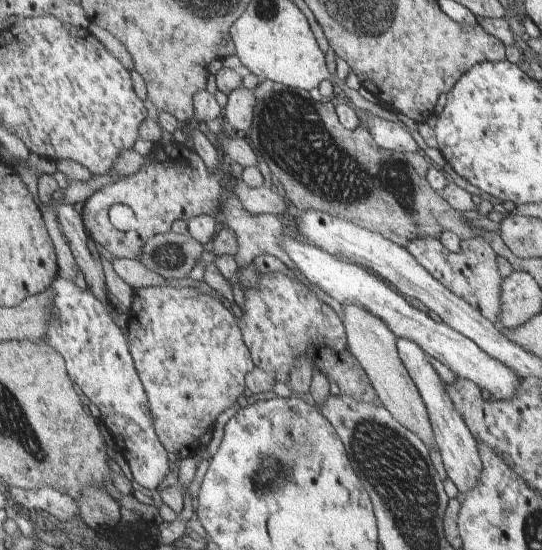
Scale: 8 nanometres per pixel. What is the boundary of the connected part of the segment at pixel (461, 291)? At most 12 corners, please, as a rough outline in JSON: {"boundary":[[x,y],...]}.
{"boundary":[[482,235],[454,253],[438,237],[406,249],[450,291],[502,323],[498,251]]}

